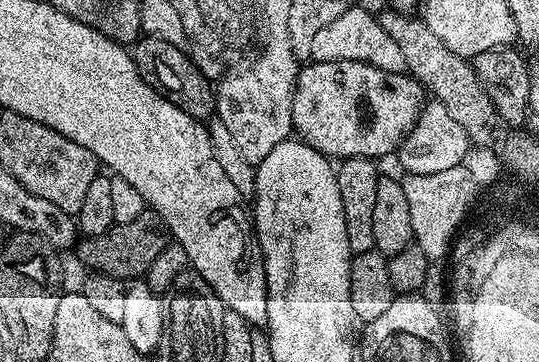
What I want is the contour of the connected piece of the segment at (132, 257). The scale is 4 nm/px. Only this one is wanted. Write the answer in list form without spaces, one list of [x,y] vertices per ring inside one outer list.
[[[145,207],[141,215],[137,215],[137,219],[129,223],[114,224],[100,237],[83,237],[78,242],[77,250],[79,249],[80,263],[88,265],[88,270],[120,279],[139,279],[150,269],[157,255],[165,251],[168,243],[169,234],[165,219],[161,219],[155,209]]]

